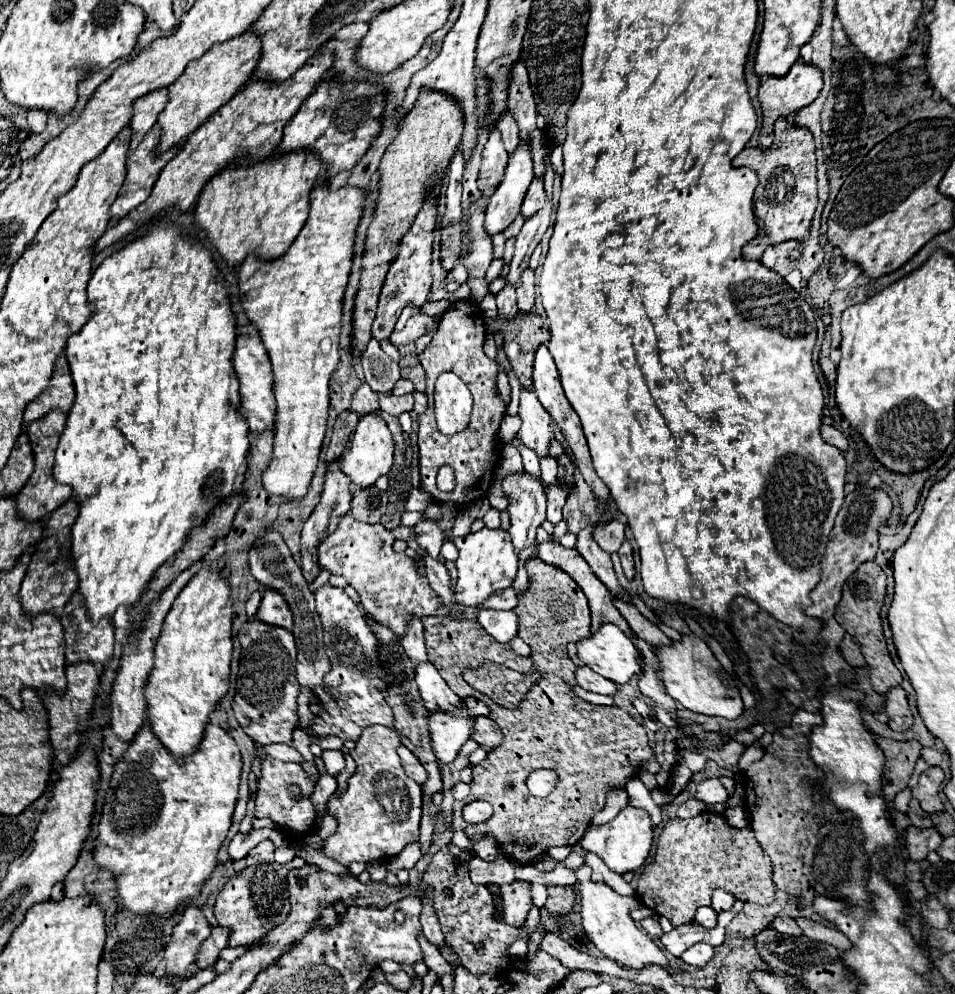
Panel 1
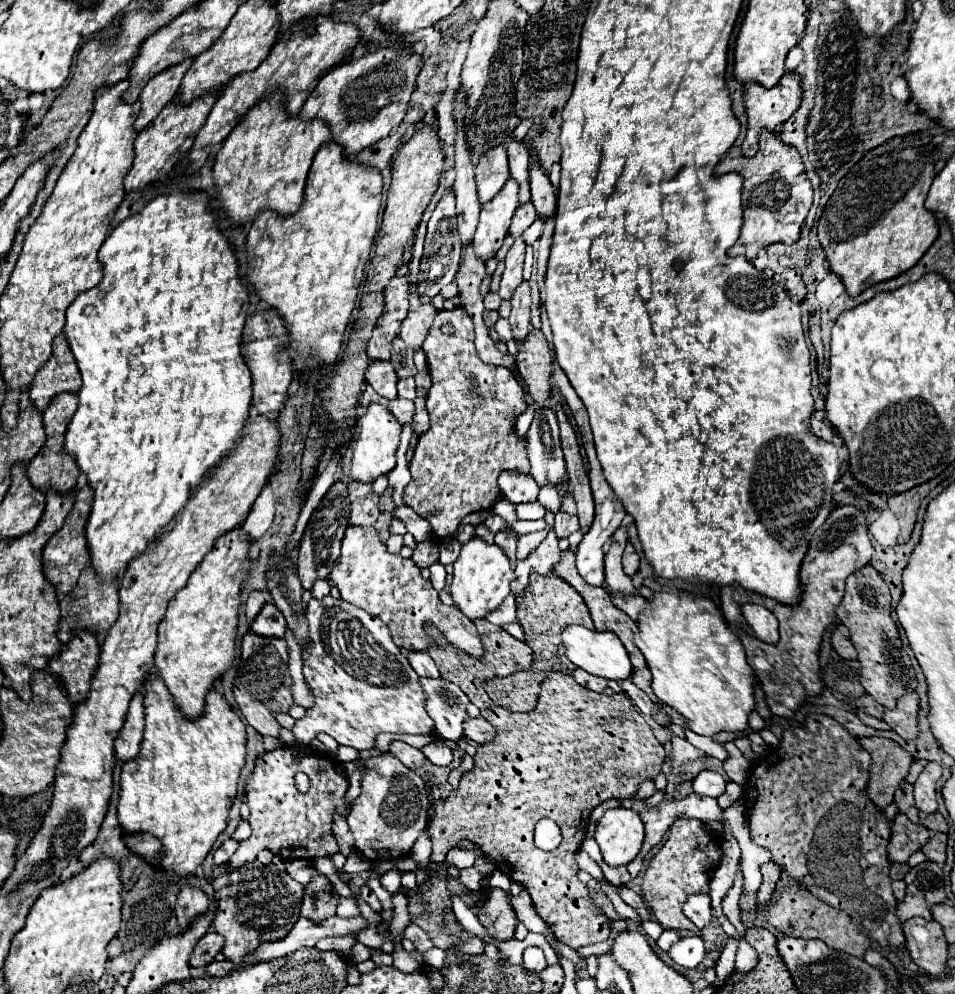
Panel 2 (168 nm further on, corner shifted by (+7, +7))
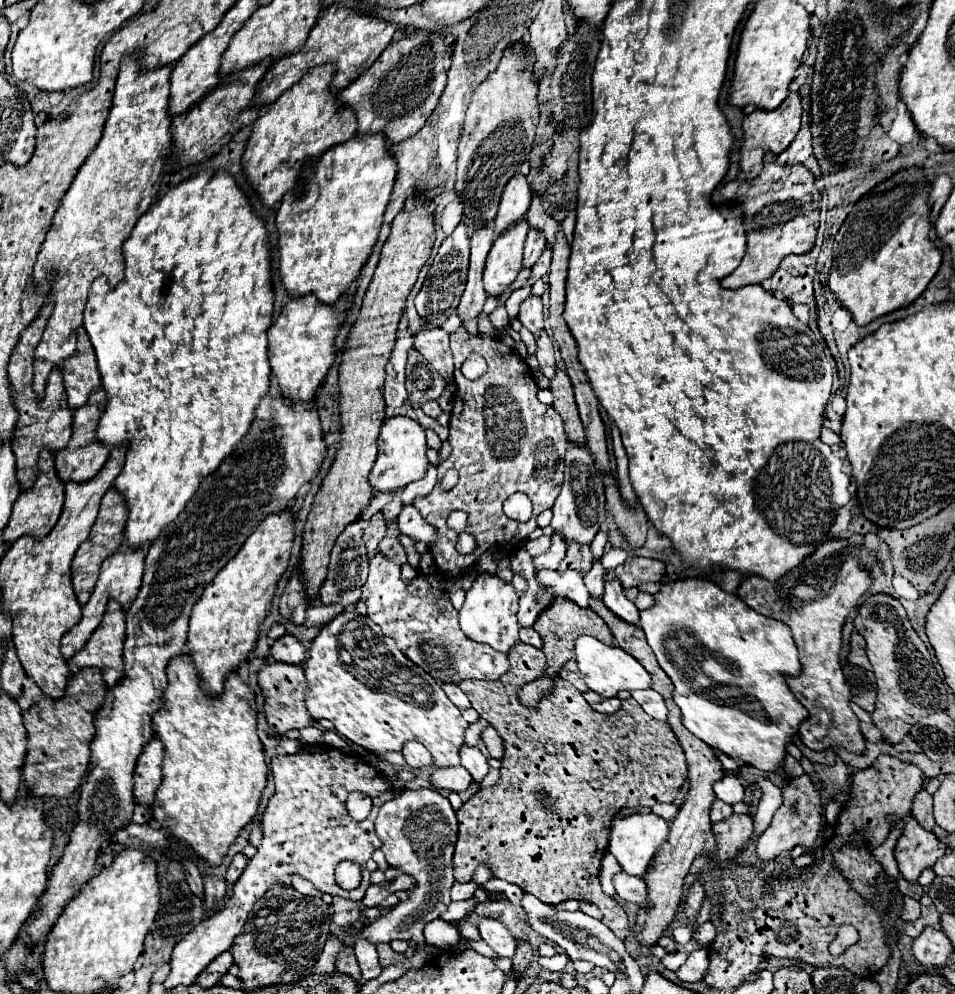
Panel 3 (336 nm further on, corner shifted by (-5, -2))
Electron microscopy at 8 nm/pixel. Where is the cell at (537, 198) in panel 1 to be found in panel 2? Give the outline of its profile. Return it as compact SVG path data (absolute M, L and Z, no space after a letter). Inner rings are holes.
M520 205L514 213L514 219L512 219L512 225L510 225L510 235L512 237L518 237L522 235L536 219L536 213L534 213L534 205Z

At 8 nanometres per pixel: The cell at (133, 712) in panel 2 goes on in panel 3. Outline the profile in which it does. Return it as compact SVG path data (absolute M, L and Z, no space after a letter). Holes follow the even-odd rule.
M154 734L154 738L144 746L142 754L138 756L134 770L134 798L138 804L150 806L154 802L154 792L162 780L162 758L164 746L158 734Z

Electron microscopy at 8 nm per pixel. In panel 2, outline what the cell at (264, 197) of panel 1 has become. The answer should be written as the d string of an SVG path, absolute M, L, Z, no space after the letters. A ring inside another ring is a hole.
M282 91L266 95L246 113L240 125L232 129L216 155L214 181L222 209L234 223L248 223L262 209L272 209L280 215L294 213L304 199L304 185L312 159L322 143L328 141L330 127L326 121L302 121L288 115Z

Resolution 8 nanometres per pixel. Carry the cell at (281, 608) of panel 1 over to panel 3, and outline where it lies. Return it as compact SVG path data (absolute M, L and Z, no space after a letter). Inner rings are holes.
M284 634L270 646L270 656L278 662L288 664L302 664L306 658L306 648L300 644L300 640L292 634Z

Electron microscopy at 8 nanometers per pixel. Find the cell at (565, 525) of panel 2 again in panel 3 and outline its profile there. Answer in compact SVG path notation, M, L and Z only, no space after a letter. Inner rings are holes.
M570 542L568 544L568 552L566 558L562 560L560 568L578 568L582 574L586 574L592 566L592 554L590 554L590 546L578 546L578 542Z

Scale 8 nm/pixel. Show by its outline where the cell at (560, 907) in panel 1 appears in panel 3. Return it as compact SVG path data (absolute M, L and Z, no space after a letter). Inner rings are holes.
M522 644L522 660L516 656L516 646L508 654L510 672L496 682L466 680L458 682L460 690L470 698L472 708L480 718L488 720L504 740L504 758L500 760L500 780L492 788L478 790L456 810L458 814L458 842L454 848L454 878L456 882L470 882L470 872L478 864L490 866L496 878L520 886L524 892L534 894L546 904L560 904L564 900L578 900L596 904L602 912L602 924L606 924L620 940L628 936L628 918L624 908L600 888L598 872L600 862L608 846L610 822L622 808L654 806L658 802L672 802L678 788L686 778L686 758L674 732L668 724L650 718L634 698L622 702L614 714L598 714L584 700L570 682L556 678L554 690L538 705L544 707L524 708L520 706L516 692L528 682L536 680L546 668L542 650Z

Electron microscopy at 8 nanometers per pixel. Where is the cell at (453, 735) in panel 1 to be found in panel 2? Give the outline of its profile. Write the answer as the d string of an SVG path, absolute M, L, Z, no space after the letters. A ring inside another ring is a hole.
M438 737L436 743L432 743L432 745L428 745L428 747L422 747L424 757L426 757L430 763L438 765L438 767L446 767L446 765L452 761L452 749L444 747L442 741L444 741L444 739Z

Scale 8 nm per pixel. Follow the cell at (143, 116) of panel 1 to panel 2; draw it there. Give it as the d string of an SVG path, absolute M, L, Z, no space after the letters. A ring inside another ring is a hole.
M186 59L186 61L182 61L182 65L174 65L172 69L164 69L162 73L154 75L146 83L146 87L142 89L142 95L140 95L142 111L140 111L136 125L134 125L138 131L144 129L150 121L154 121L158 117L158 113L162 111L162 107L178 95L182 77L186 75L192 61L194 59Z

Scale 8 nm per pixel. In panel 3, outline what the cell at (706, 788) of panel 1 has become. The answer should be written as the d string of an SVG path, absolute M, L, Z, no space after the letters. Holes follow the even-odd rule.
M726 774L718 782L714 782L714 794L726 804L744 802L744 786L734 774Z

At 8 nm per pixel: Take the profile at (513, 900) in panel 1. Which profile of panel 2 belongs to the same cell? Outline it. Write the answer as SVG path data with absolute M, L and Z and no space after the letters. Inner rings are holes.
M492 889L488 901L478 909L478 919L486 929L486 935L496 941L508 941L516 931L516 913L502 889Z

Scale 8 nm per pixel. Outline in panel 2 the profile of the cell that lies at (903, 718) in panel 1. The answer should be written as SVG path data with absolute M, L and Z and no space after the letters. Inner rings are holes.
M914 691L906 693L898 699L896 709L884 713L884 721L902 737L902 739L916 739L920 735L918 729L918 711L920 711L920 699Z

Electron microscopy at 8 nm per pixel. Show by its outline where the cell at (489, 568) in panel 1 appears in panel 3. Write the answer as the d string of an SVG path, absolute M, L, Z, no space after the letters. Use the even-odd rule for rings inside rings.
M482 572L474 580L472 588L466 592L464 606L460 608L460 628L464 634L476 642L490 644L498 652L508 652L518 638L518 622L516 622L516 612L518 612L518 594L510 582L504 582L496 574Z

